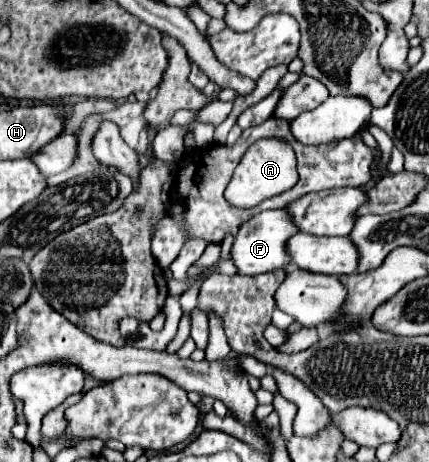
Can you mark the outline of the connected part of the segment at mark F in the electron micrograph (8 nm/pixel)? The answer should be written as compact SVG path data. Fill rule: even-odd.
M283 209L277 211L263 211L255 217L251 217L241 229L233 243L231 257L233 263L239 269L239 275L257 275L267 273L273 269L285 269L291 265L291 257L287 253L287 241L291 235L295 235L299 227L291 221L291 215Z

